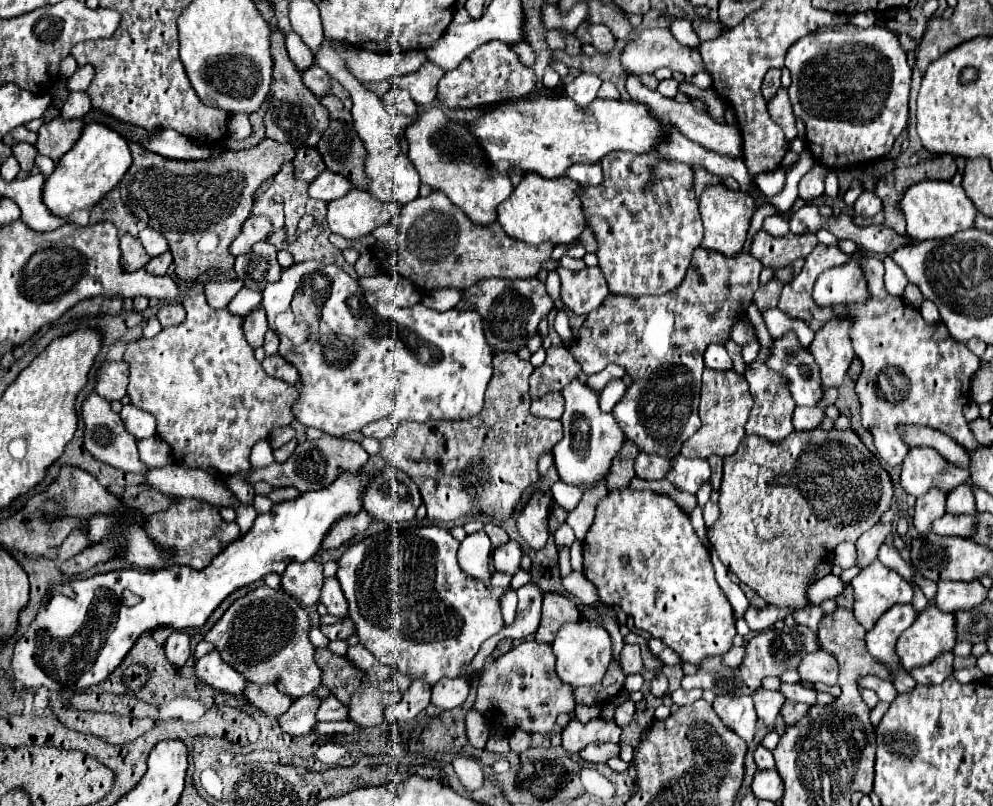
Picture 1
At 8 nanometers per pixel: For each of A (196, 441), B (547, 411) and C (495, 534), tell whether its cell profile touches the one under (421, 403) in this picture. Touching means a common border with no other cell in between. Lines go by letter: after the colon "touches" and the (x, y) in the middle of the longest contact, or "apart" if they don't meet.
A: touches (295, 400)
B: apart
C: apart

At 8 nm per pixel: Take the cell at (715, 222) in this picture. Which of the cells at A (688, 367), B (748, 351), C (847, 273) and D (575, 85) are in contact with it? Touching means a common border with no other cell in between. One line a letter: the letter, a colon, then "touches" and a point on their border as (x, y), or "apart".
A: touches (720, 252)
B: apart
C: apart
D: apart

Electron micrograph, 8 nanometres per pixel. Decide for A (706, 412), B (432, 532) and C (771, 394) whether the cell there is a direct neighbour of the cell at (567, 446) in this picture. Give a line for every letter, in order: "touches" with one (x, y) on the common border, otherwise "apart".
A: apart
B: apart
C: apart

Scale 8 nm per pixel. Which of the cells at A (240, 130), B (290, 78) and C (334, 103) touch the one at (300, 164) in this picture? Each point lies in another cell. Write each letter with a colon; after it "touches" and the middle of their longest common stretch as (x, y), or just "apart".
A: apart
B: touches (305, 146)
C: apart

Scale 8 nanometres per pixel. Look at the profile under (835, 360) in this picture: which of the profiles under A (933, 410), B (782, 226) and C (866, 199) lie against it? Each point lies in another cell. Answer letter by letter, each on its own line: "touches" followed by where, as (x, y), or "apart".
A: touches (847, 335)
B: apart
C: apart

